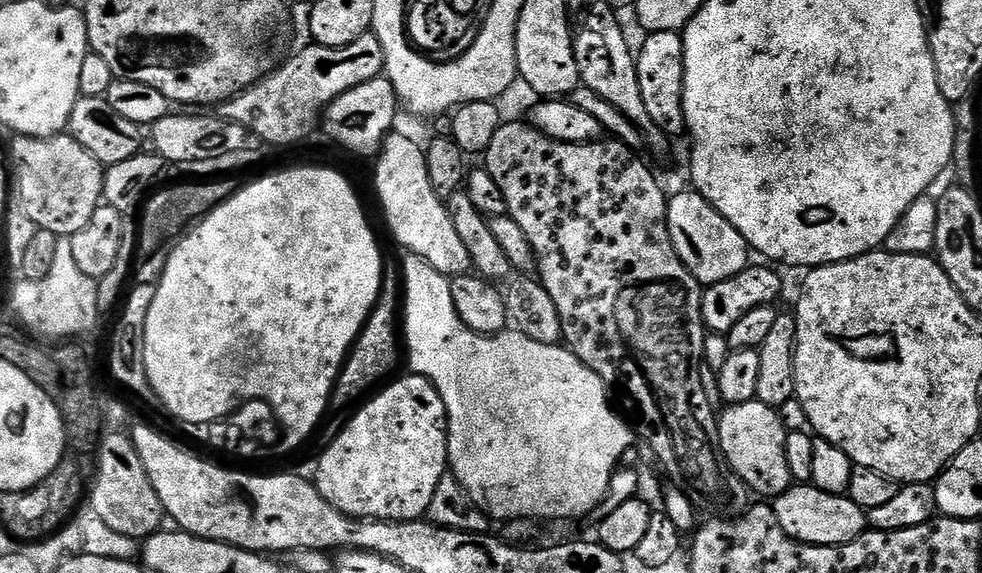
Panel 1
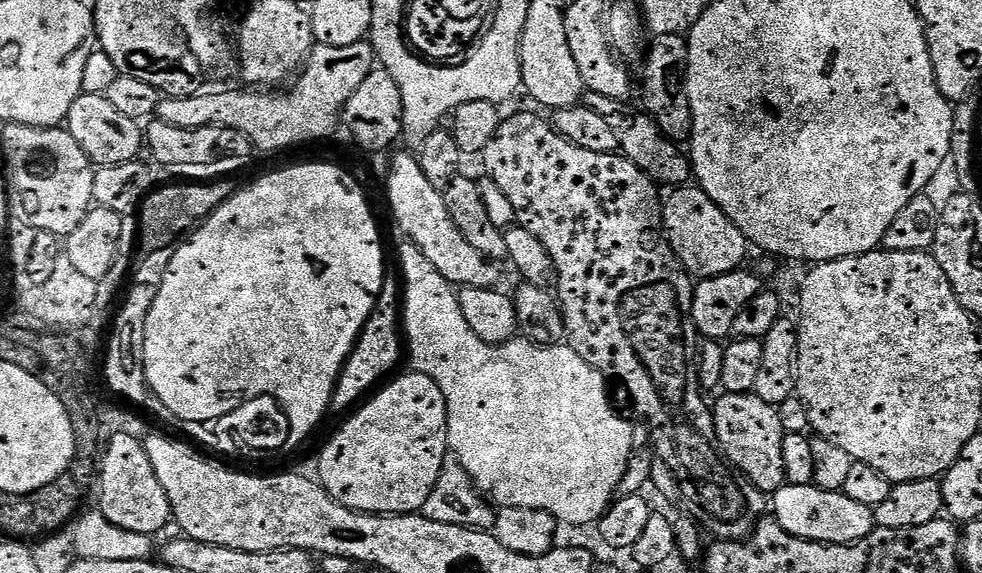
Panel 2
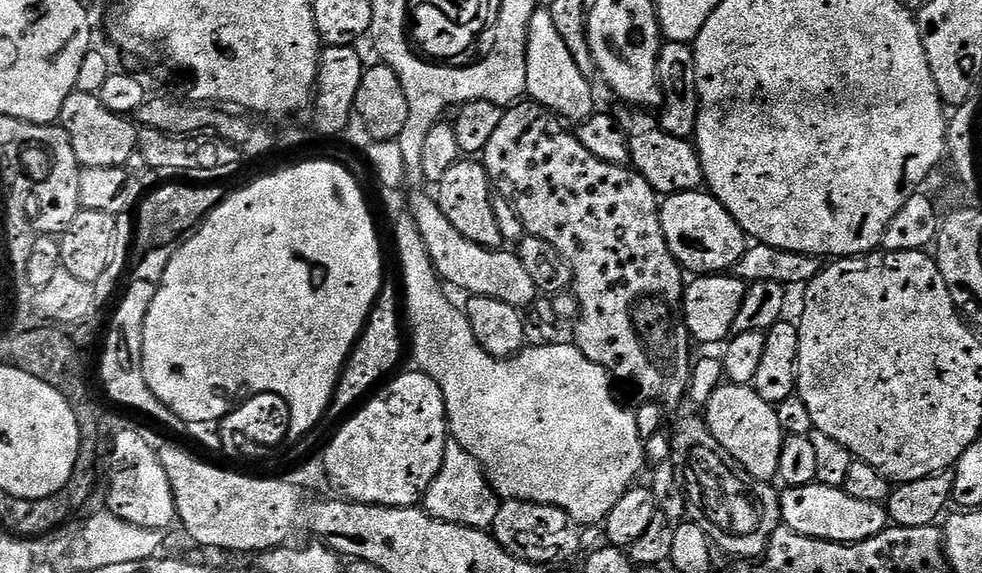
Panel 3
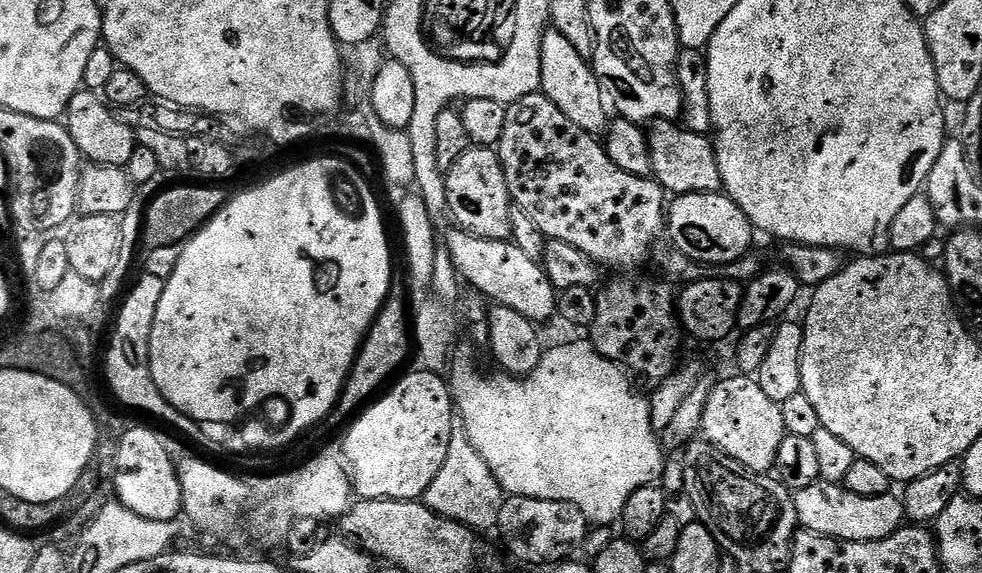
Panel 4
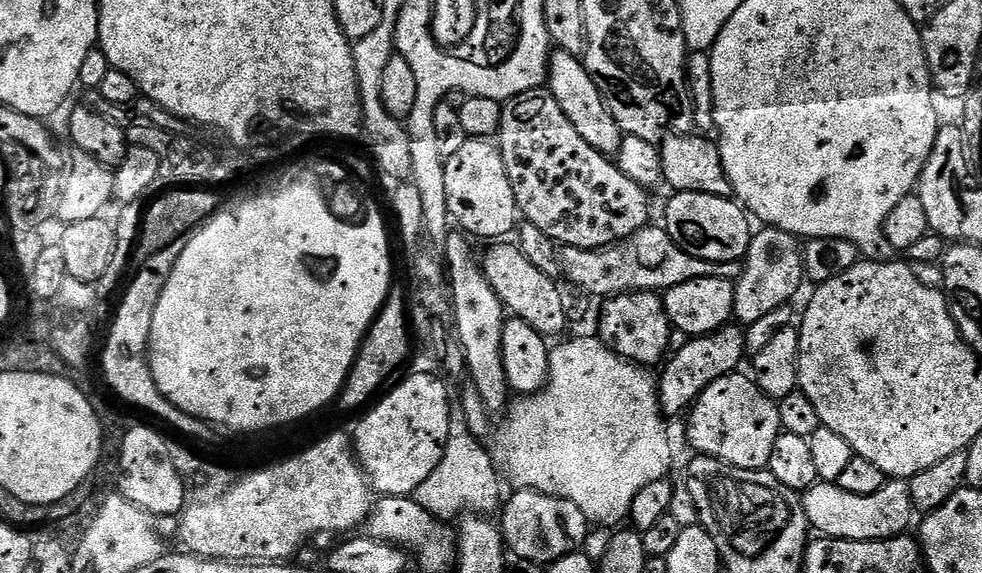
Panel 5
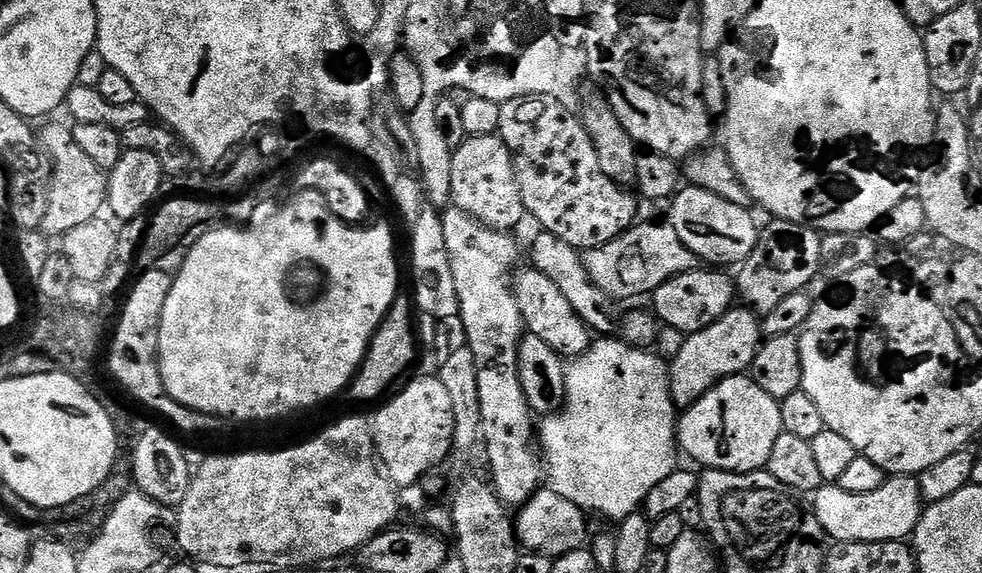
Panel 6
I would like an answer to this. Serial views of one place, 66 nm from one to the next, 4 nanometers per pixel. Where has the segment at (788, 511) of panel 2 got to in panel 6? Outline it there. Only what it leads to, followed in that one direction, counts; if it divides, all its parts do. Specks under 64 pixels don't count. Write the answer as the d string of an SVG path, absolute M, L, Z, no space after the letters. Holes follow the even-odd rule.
M888 476L878 490L870 494L846 494L839 483L828 482L811 497L810 507L822 526L825 537L841 544L850 542L907 541L915 532L922 501L920 482L914 476Z

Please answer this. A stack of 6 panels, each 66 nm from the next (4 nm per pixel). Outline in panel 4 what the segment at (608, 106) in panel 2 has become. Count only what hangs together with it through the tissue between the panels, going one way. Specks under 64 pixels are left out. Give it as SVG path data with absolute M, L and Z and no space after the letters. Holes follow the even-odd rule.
M657 120L647 129L648 154L652 176L665 193L673 197L689 196L695 192L720 192L722 185L713 141L699 136L671 120Z

